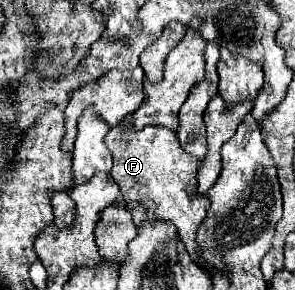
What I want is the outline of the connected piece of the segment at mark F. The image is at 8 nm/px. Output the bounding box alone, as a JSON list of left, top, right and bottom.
[105,115,209,263]

